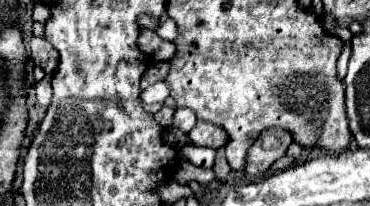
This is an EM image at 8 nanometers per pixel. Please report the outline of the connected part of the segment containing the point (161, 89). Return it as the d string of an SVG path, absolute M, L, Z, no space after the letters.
M158 81L152 87L142 91L142 101L144 103L164 103L164 99L170 95L170 85L166 81Z

